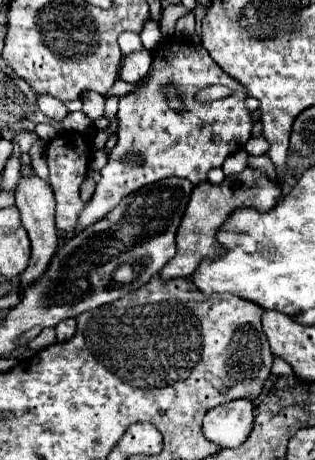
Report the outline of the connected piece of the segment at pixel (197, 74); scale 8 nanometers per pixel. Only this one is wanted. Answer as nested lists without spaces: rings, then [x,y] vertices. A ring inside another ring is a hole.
[[[170,35],[164,37],[164,41],[172,41],[168,45],[160,45],[158,49],[154,49],[152,53],[152,67],[148,71],[146,81],[142,83],[142,87],[134,93],[128,93],[124,97],[120,97],[120,111],[118,111],[118,143],[114,145],[114,149],[108,151],[108,165],[100,171],[102,179],[96,185],[96,193],[90,199],[90,203],[86,203],[84,211],[80,213],[80,221],[78,221],[78,229],[84,229],[96,221],[100,221],[110,209],[114,209],[128,193],[158,181],[158,179],[166,179],[166,177],[182,177],[188,179],[192,185],[198,185],[206,179],[210,169],[222,167],[224,159],[236,151],[242,149],[242,139],[244,143],[250,139],[250,131],[252,131],[252,113],[246,107],[246,97],[248,91],[236,81],[236,79],[226,75],[208,55],[208,51],[202,45],[194,45],[192,41],[182,41],[188,37],[178,37],[178,35]],[[164,85],[174,85],[180,93],[182,99],[186,99],[186,111],[176,113],[166,105],[166,97],[164,97]],[[208,85],[224,85],[232,90],[232,95],[224,99],[218,99],[202,105],[194,99],[194,95],[208,87]]]

